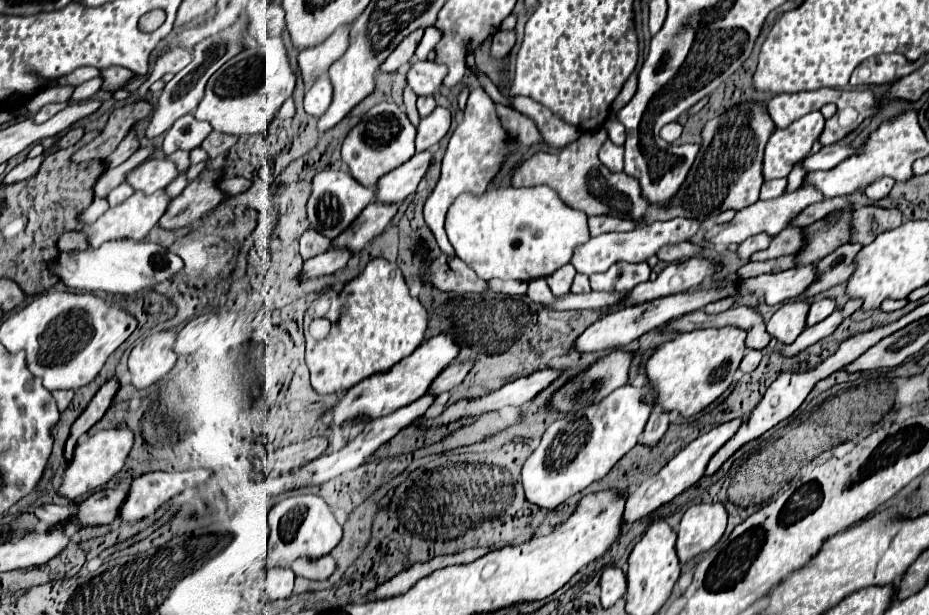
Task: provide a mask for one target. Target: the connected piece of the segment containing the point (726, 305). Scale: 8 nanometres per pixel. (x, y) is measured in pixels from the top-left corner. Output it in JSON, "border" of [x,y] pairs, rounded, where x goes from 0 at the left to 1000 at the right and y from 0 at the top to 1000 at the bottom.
{"border":[[[779,483],[779,486],[773,486],[773,489],[766,489],[758,499],[760,509],[775,509],[775,506],[781,506],[790,496],[790,483]]]}

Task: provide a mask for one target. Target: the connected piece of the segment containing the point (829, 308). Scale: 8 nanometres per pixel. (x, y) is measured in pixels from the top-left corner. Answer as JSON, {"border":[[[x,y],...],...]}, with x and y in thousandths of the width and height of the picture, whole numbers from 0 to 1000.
{"border":[[[887,486],[887,489],[878,489],[878,493],[874,493],[872,509],[870,509],[870,519],[868,519],[868,528],[874,532],[874,528],[887,522],[898,502],[900,502],[900,496],[898,496],[896,486]]]}

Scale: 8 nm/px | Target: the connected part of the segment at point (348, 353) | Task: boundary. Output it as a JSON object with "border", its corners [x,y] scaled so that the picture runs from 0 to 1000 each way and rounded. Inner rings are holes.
{"border":[[[400,421],[394,437],[375,457],[368,473],[355,473],[349,483],[341,483],[330,502],[327,512],[327,548],[329,548],[329,593],[334,600],[334,620],[336,629],[342,639],[357,639],[364,633],[377,633],[379,626],[388,623],[390,616],[398,613],[400,607],[420,600],[431,584],[439,580],[456,551],[461,525],[461,509],[454,499],[454,493],[441,480],[441,470],[435,457],[433,441],[426,428],[420,428],[416,421]],[[342,517],[353,519],[356,525],[353,545],[340,548],[334,541],[334,525]]]}

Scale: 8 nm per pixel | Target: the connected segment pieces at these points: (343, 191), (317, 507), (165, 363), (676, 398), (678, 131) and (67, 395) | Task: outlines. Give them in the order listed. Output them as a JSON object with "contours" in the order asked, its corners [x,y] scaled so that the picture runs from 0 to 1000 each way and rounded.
{"contours":[[[[360,275],[342,278],[336,291],[336,314],[334,314],[332,330],[329,330],[334,369],[340,372],[342,379],[349,379],[353,389],[360,389],[390,346],[390,340],[400,324],[403,324],[403,307],[388,301],[377,281],[360,278]]],[[[314,805],[297,818],[288,834],[288,919],[312,919],[319,906],[347,906],[355,899],[368,873],[368,854],[357,837],[353,818],[342,805]]],[[[174,535],[155,548],[140,574],[138,600],[142,607],[142,626],[146,633],[159,629],[174,616],[189,590],[192,577],[187,558],[194,535]]],[[[777,532],[749,535],[713,558],[695,590],[698,623],[706,633],[706,655],[715,668],[730,668],[736,678],[762,662],[788,623],[790,603],[801,580],[801,548],[803,541],[799,535]]],[[[723,197],[723,200],[719,200],[716,203],[709,220],[710,223],[716,228],[718,233],[726,233],[730,223],[733,221],[735,213],[735,205],[730,200],[730,197]]],[[[69,633],[69,636],[60,636],[60,639],[56,639],[58,642],[58,649],[60,649],[60,655],[62,655],[62,665],[65,668],[69,668],[73,659],[75,659],[75,652],[78,652],[78,646],[80,646],[80,633]]]]}

